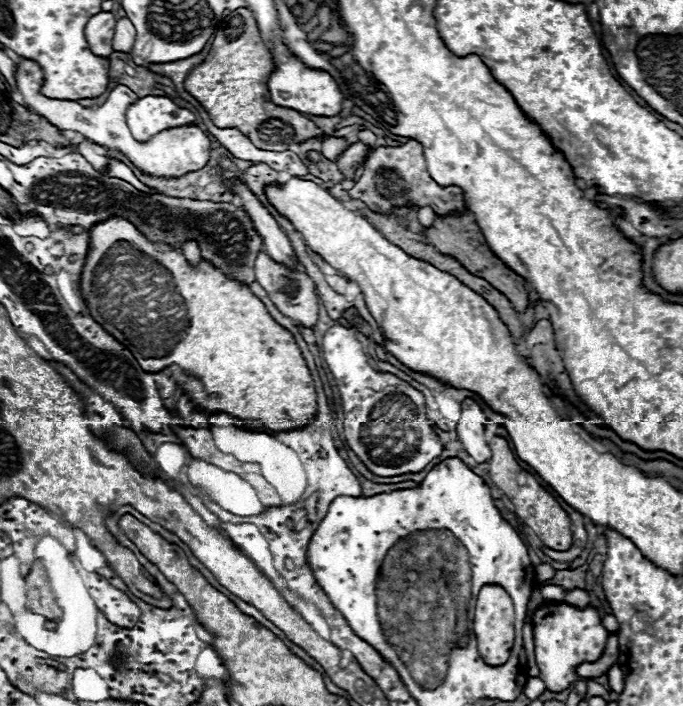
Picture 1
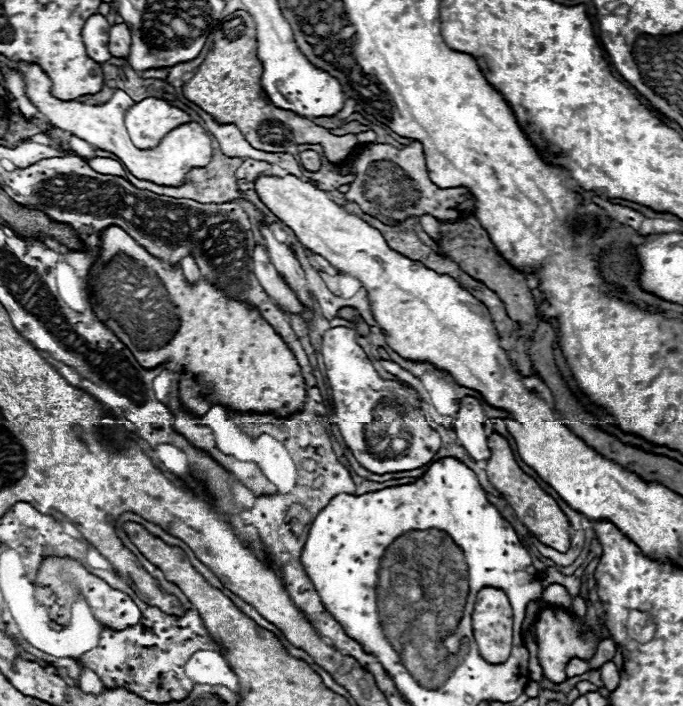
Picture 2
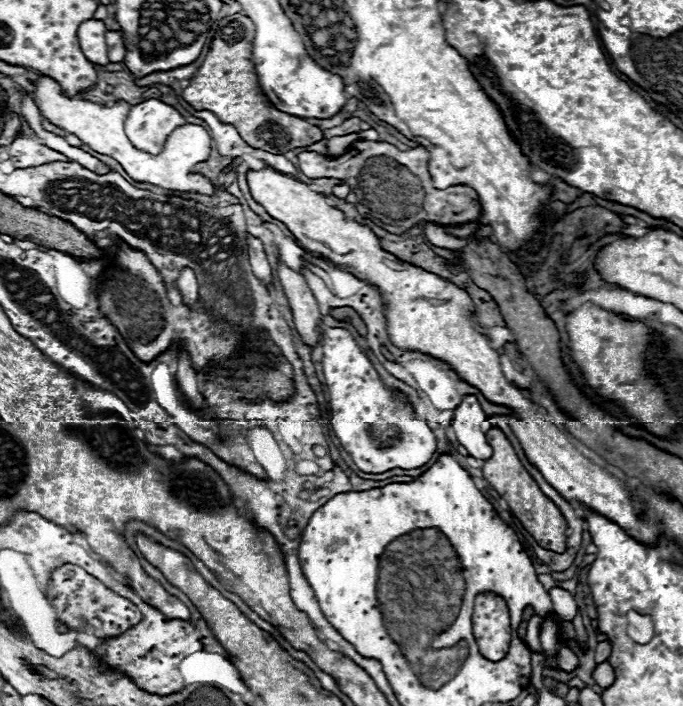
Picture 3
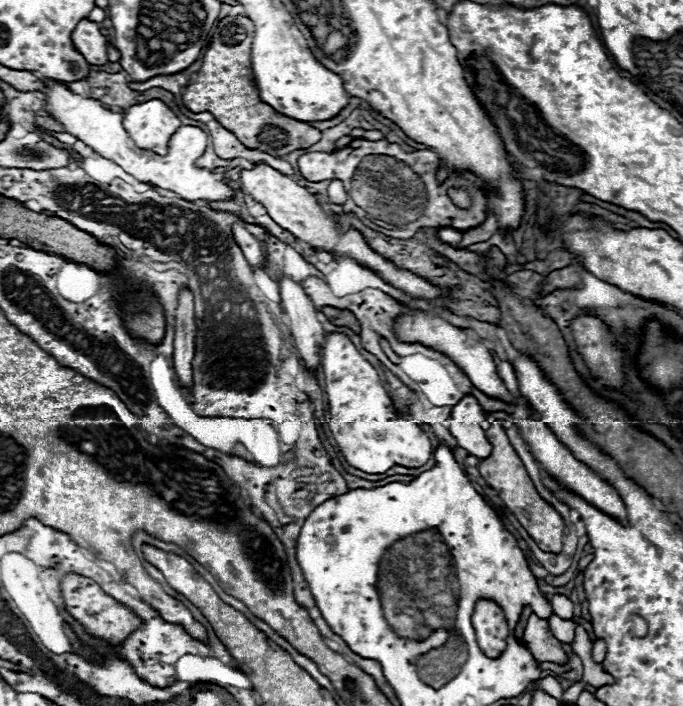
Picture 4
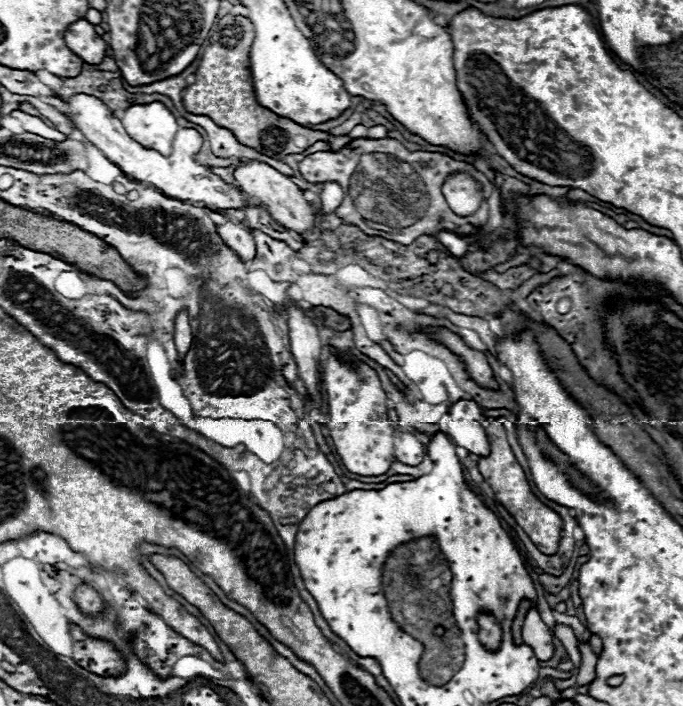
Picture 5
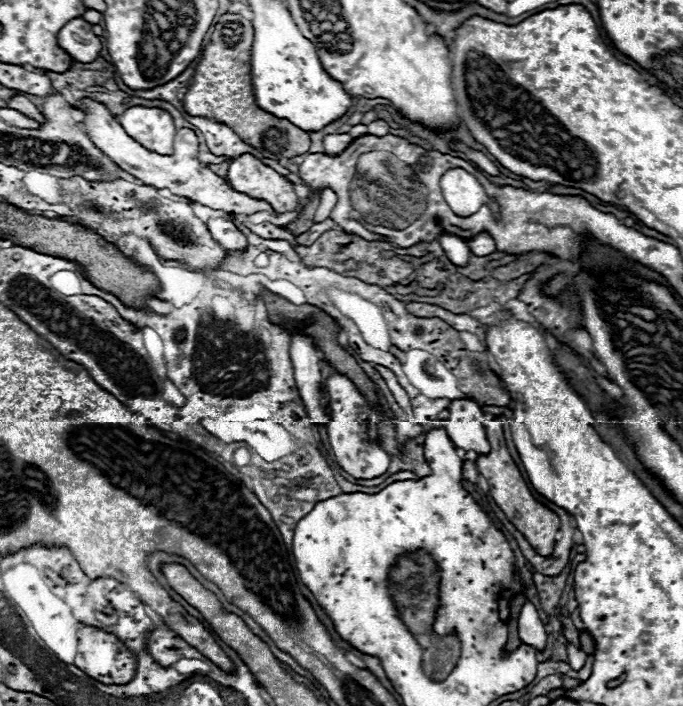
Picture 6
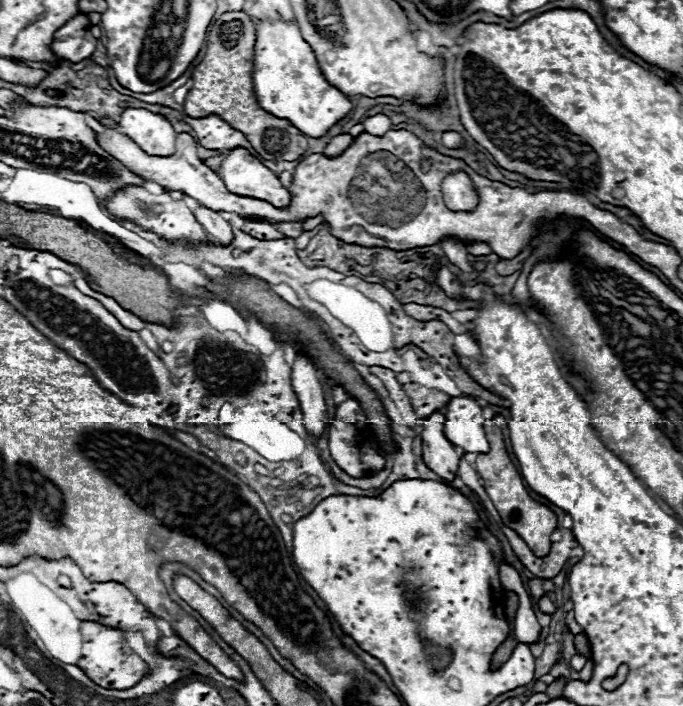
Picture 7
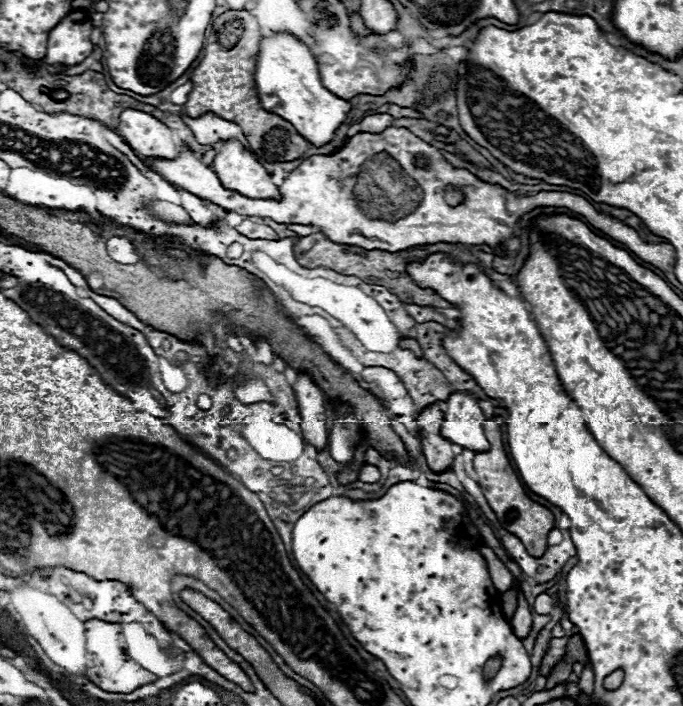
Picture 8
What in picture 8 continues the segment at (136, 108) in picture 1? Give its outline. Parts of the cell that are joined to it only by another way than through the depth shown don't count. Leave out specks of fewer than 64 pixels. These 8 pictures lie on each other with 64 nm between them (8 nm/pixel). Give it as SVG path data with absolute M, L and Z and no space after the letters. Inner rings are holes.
M128 108L120 114L118 132L128 140L128 144L142 156L156 156L156 158L176 158L178 148L172 142L172 132L166 124L158 118Z

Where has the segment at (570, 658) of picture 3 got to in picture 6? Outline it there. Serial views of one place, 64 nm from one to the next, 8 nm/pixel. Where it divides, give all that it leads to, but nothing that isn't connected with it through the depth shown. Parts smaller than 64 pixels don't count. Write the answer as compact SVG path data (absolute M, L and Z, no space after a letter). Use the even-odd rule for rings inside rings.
M526 602L522 612L520 612L520 618L518 618L518 634L520 634L520 640L536 650L544 650L546 648L546 628L538 616L538 610L534 608L534 604Z

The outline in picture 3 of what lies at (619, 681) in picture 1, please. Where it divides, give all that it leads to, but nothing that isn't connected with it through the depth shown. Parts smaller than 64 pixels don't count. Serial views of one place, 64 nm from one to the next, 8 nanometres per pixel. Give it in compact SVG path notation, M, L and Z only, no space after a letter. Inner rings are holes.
M602 662L602 664L598 664L598 668L594 670L594 680L596 680L598 686L608 688L608 686L612 686L612 682L616 680L616 674L614 674L614 670L612 670L612 666L610 666L608 662Z

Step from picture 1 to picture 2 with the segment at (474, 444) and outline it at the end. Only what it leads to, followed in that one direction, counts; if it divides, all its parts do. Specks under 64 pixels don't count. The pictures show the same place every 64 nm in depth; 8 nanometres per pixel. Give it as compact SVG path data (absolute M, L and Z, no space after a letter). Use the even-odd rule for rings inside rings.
M472 396L462 398L458 416L454 418L454 432L458 436L458 442L476 462L490 458L490 448L486 444L486 434L484 434L484 422L486 416L482 412L480 402Z

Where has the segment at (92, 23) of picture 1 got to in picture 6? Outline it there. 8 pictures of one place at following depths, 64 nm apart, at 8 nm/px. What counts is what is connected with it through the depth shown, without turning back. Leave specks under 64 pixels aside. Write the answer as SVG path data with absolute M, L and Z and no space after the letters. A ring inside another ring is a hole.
M82 18L70 20L58 32L58 44L76 60L76 62L94 62L100 56L102 42L92 32L92 24Z

